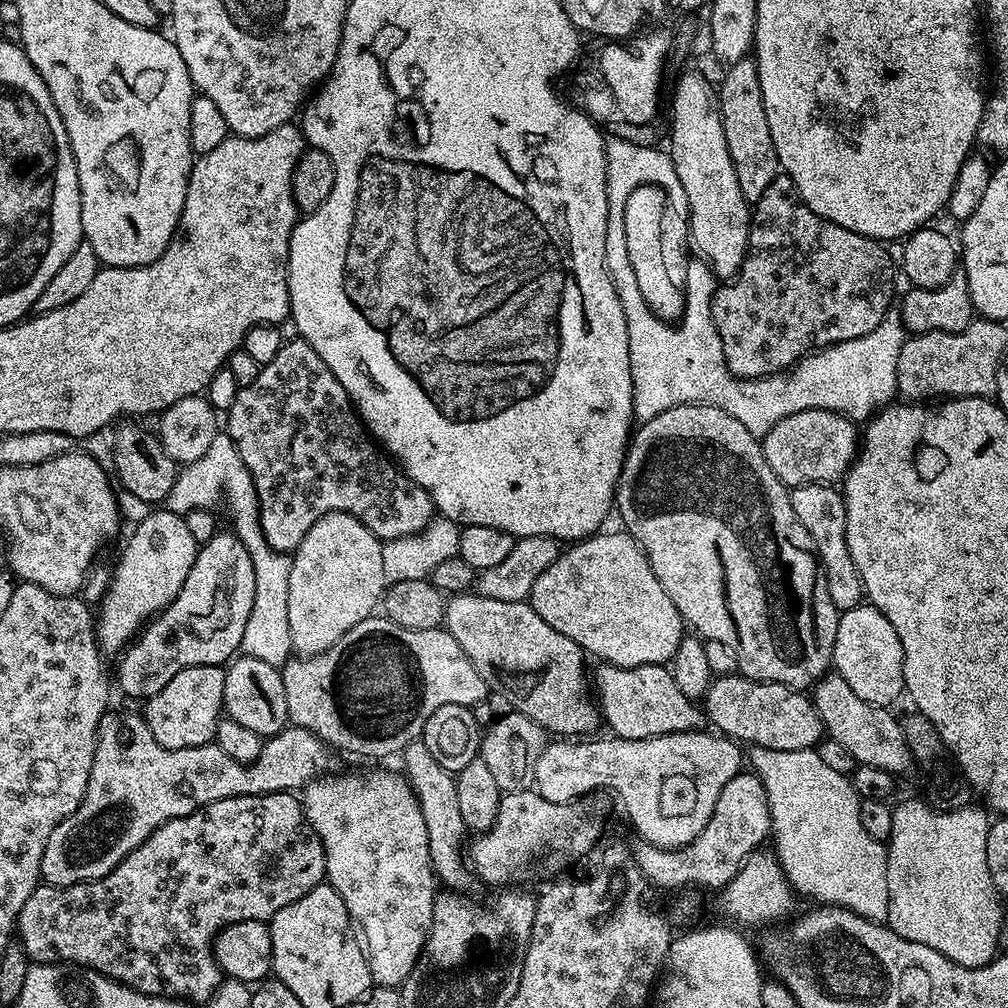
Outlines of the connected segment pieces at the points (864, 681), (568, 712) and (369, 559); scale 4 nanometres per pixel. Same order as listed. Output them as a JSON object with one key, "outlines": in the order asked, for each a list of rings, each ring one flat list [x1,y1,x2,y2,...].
{"outlines":[[[867,602,841,612,838,634,834,638,832,668,862,702,892,706,900,695,905,695,904,655,898,630,894,630,888,619]],[[472,590,461,592,453,595,445,603,443,627,447,628,448,633,454,638,454,642,458,642,458,646,462,646,462,654,466,654,466,658,470,658,474,670,478,670,478,674,487,682,489,689,493,693,505,692,512,699,511,707,515,711,526,714,526,718,538,722,538,726,542,726,545,732,555,734,560,738,584,738,589,734,595,733,592,731,596,727,601,727,602,717,600,710,593,693,590,691,590,672,584,669,584,659,586,659,584,649,578,646,578,642,573,642,570,638,566,638,566,634,558,634,558,630,554,630,554,626,550,626,550,622,542,622,542,617,534,611,531,603,523,600,518,602,498,602,498,598,486,598]],[[345,512,326,514,318,518,310,530,306,530,306,538,302,538,295,552,291,553,290,566,290,634,292,647,301,657,317,656,330,650,330,646,334,646,342,634,354,630,358,622,377,611,386,587,381,543,369,528,362,526,358,518]]]}

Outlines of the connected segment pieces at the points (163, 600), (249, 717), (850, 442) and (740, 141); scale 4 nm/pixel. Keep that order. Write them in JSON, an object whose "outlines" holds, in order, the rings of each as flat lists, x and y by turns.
{"outlines":[[[152,510,133,528,136,529,133,530,132,537,125,542,124,549,120,552,120,561,116,564,116,570,111,571,108,588,104,592,103,600,99,601,98,615,94,620,96,639,100,641,100,647,105,653,123,653,124,649,137,639,138,633,148,621,163,612,166,606,170,606,170,602,174,602,178,590,182,590,186,582,186,574,190,574,196,561,198,545,194,542,194,537,190,535,190,530,186,527,181,513]],[[241,655,233,659,224,674,223,711,227,719,242,722,254,734,265,738,277,736,289,723,283,671,270,662,262,662,262,658]],[[798,410,790,418,782,418,778,426,762,437,762,447,770,470,791,490,807,484,836,484,858,455,860,432,855,421,837,412,826,410]],[[745,58,727,65,723,71,720,84,718,80,718,95,726,146,730,146,730,158,734,162,734,174,738,174,738,186,742,186,742,194,749,202,755,202,766,194,766,186,770,186,770,182,774,182,774,178,782,172,774,150,774,138,770,138,770,126,766,122,758,66,755,59]]]}

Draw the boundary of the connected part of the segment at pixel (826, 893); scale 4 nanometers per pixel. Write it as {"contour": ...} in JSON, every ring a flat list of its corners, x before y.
{"contour":[[755,746,749,747,746,752,746,760,750,765,751,771,759,776,764,783,764,789,768,795,768,805,770,806,770,814,772,815,772,831,770,833,771,843,776,843,774,846,774,853,776,860,780,864,782,871,784,871,786,879,791,884,792,888,797,893,800,892,804,896,809,896,810,899,816,900,817,905,833,906,840,908,848,908,851,912,859,914,859,916,872,920,876,923,883,923,888,917,890,910,890,872,888,870,888,854,885,850,887,848,883,841,876,840,867,833,863,828,863,823,858,819,858,806,860,805,860,795,854,790,851,779,837,774,830,766,826,766,826,762,822,762,822,758,818,758,818,754,811,748,803,748,802,750,770,750,769,748,758,748]]}

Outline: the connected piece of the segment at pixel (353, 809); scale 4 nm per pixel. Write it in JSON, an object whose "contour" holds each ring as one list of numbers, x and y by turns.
{"contour":[[376,768,373,772,344,772,341,776,324,774,304,785,302,803,306,818,324,847,327,883,346,902,348,917,368,959,373,985,399,989,424,949,432,925,438,877,432,871,426,822,422,822,418,798,408,785,408,777,396,772]]}

